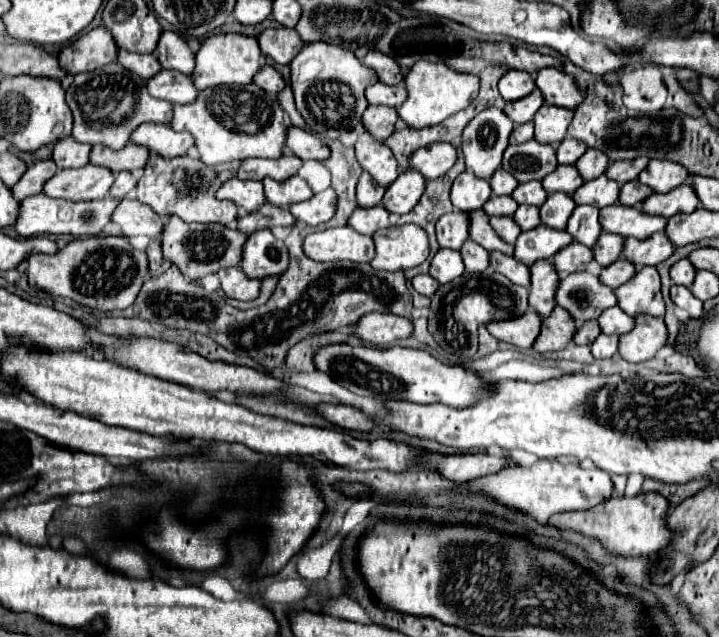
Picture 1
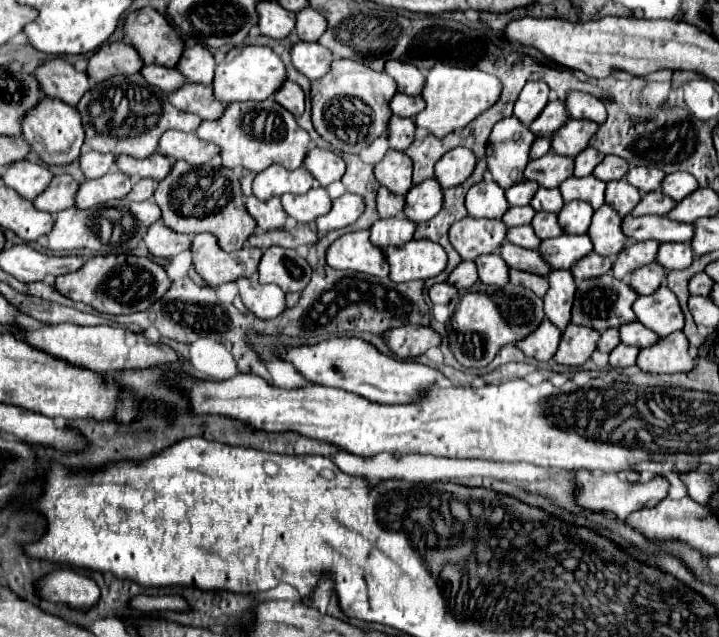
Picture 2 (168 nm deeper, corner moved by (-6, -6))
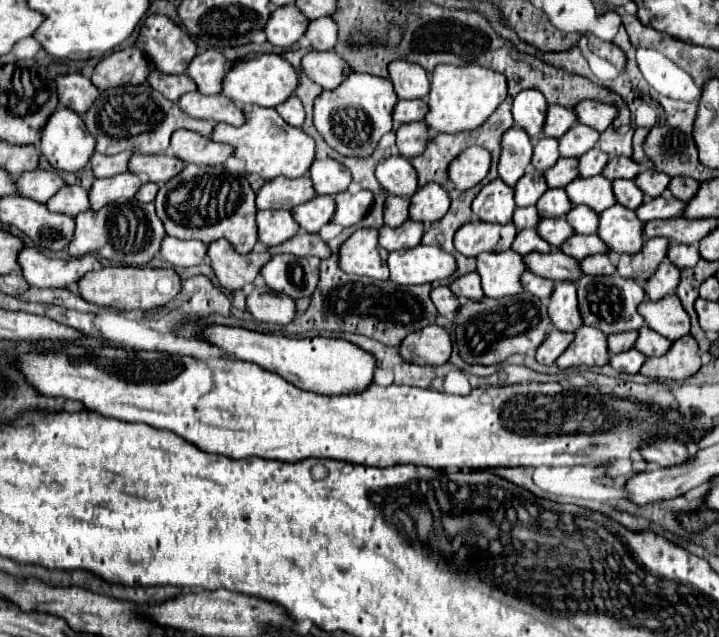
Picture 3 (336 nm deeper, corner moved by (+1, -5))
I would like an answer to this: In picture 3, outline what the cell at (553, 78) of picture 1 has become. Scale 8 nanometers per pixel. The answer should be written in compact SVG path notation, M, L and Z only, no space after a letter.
M582 101L578 103L578 107L574 107L574 113L578 115L578 121L588 125L588 127L594 127L598 133L602 133L616 117L616 107L614 105L608 105L608 103L602 103L602 101Z

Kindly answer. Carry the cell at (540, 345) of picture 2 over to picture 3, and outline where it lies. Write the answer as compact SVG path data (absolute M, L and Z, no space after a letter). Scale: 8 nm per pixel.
M550 329L550 335L546 335L546 339L542 341L542 347L536 349L536 361L542 365L552 365L572 343L572 339L574 339L574 333L562 333L558 329Z

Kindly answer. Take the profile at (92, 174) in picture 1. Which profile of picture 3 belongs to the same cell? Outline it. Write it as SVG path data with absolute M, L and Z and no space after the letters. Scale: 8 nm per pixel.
M118 173L114 177L108 179L94 179L92 187L90 187L90 209L100 209L106 203L112 203L120 197L124 199L132 199L136 195L136 191L140 189L142 181L134 175L134 173Z

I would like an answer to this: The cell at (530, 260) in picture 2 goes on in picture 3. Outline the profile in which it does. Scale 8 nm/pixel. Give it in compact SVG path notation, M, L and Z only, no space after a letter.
M554 249L552 253L548 255L542 255L542 253L532 253L526 259L526 269L528 271L534 271L546 279L552 279L552 281L576 281L580 277L580 265L576 259L560 253L558 249Z

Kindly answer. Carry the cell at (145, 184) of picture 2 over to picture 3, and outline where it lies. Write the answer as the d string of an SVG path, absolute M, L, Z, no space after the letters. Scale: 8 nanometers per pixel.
M144 183L144 185L138 189L136 199L142 201L142 203L146 203L146 201L154 201L156 193L158 193L158 185L156 185L156 183Z

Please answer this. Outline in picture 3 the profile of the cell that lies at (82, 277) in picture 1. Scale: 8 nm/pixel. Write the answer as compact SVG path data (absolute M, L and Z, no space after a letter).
M112 265L90 271L78 281L78 293L82 295L82 299L98 307L114 307L118 311L132 311L132 309L148 311L168 303L172 297L176 297L178 291L180 291L180 277L170 267L156 269L156 267Z

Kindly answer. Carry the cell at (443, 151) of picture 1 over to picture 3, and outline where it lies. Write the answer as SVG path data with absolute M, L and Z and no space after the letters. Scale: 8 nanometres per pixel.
M468 147L450 163L450 169L446 169L446 175L450 183L456 189L470 189L476 183L480 183L490 169L490 153L482 147Z

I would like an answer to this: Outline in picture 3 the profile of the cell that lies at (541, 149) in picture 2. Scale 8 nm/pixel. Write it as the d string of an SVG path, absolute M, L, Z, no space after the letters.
M542 137L542 139L534 145L532 165L534 165L538 171L546 171L548 167L552 167L552 165L556 163L558 157L560 157L560 153L558 153L558 139Z

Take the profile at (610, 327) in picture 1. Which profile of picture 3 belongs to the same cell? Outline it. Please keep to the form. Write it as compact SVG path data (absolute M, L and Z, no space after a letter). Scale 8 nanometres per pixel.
M640 327L638 329L638 339L634 343L634 349L642 351L646 357L652 357L652 355L664 355L668 349L670 349L672 341L658 335L656 331L648 329L648 327Z

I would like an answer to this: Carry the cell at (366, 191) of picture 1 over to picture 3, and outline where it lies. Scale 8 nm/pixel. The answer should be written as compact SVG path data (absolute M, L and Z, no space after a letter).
M388 195L384 201L384 223L388 227L400 227L408 219L408 197L396 197Z

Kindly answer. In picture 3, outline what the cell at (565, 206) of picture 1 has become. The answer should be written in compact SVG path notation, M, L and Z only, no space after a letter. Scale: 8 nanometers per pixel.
M574 205L564 219L570 223L574 233L596 233L598 227L598 213L590 211L586 205Z

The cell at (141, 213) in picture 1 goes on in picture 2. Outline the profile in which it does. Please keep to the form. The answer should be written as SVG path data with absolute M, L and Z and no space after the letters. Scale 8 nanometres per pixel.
M161 222L153 224L153 228L145 234L145 244L155 258L175 258L179 252L191 250L191 242L193 238L189 234L173 232Z

